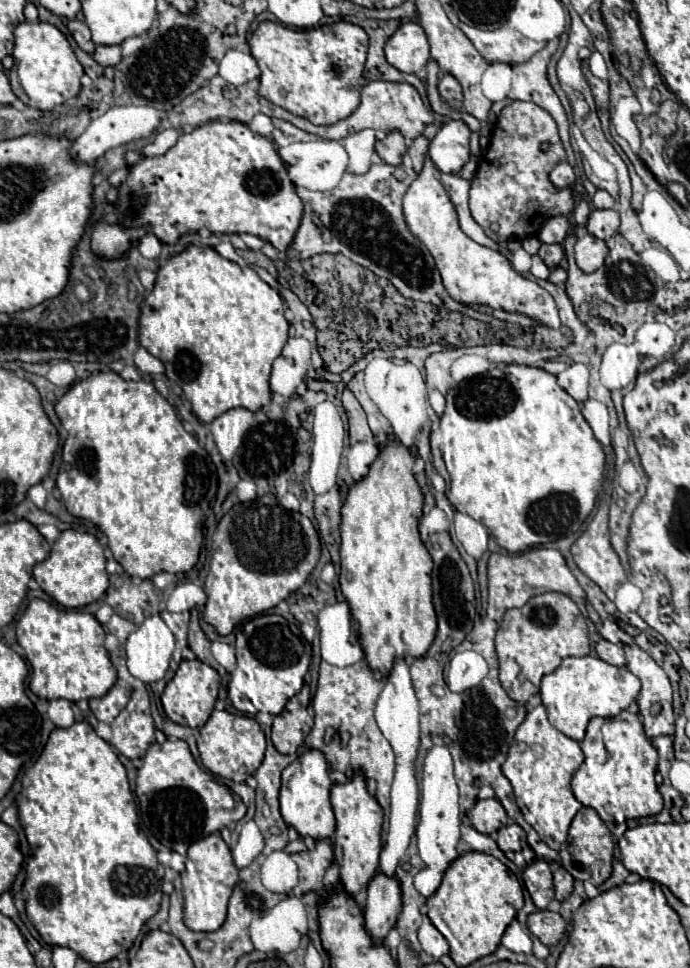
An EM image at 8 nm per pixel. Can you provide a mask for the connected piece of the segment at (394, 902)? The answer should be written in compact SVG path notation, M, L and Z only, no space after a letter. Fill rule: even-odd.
M376 872L368 884L368 902L364 910L366 930L376 942L382 942L394 928L396 918L402 910L402 890L394 876Z

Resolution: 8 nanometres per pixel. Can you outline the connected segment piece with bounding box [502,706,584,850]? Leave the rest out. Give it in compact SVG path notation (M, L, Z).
M536 706L526 714L524 722L518 726L514 742L508 750L508 758L502 764L502 774L510 780L516 796L516 804L524 814L524 820L538 832L538 836L554 850L566 842L568 828L582 804L574 798L570 780L572 774L582 764L584 754L580 744L562 732L558 732L546 716L544 706Z

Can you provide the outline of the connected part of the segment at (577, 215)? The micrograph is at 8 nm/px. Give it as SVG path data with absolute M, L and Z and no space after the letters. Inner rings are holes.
M580 200L576 204L576 208L574 208L574 222L576 222L576 226L584 226L586 220L588 220L588 214L590 214L588 202L586 200Z

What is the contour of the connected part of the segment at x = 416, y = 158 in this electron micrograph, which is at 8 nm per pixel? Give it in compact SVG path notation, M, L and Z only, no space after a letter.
M418 136L418 138L410 144L410 148L408 148L408 156L410 156L412 168L414 168L416 172L420 172L422 166L424 166L426 152L428 152L428 144L430 144L430 142L428 142L424 136Z

